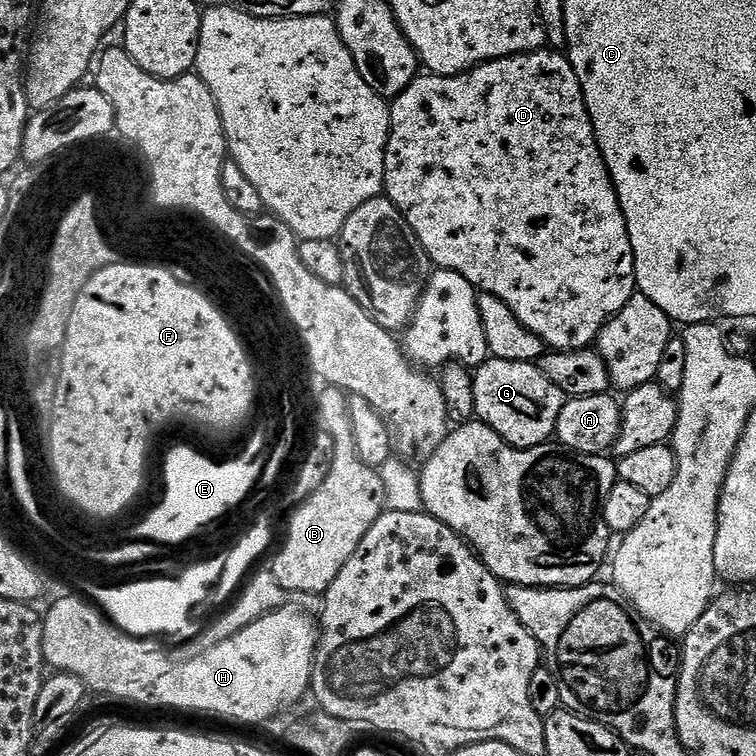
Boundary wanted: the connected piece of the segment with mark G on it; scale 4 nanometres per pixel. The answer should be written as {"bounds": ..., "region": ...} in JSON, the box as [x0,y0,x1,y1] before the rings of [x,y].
{"bounds":[472,358,566,448],"region":[[[489,358],[475,369],[472,380],[472,404],[476,407],[475,419],[481,424],[490,426],[506,443],[515,448],[533,448],[539,444],[549,443],[553,439],[558,414],[562,414],[562,406],[566,399],[564,392],[535,363],[510,362]]]}

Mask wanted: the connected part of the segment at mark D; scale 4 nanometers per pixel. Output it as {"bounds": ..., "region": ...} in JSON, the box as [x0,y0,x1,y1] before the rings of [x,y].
{"bounds":[384,50,638,352],"region":[[[560,50],[519,52],[516,56],[504,56],[501,60],[488,60],[485,64],[478,64],[475,68],[468,69],[467,72],[461,72],[458,76],[420,74],[417,75],[410,87],[401,96],[395,97],[391,101],[390,107],[392,110],[392,125],[390,126],[390,138],[386,146],[384,190],[388,199],[394,202],[396,209],[404,216],[404,221],[411,226],[413,234],[416,235],[418,242],[426,250],[429,261],[437,269],[462,274],[462,278],[466,278],[466,282],[470,282],[481,293],[506,302],[506,306],[510,306],[510,310],[518,318],[518,322],[522,326],[529,328],[534,334],[538,334],[538,338],[542,338],[542,342],[549,349],[558,352],[576,352],[580,348],[595,345],[596,338],[600,335],[601,330],[604,329],[605,322],[614,314],[618,314],[622,310],[622,306],[626,306],[626,302],[630,302],[630,298],[637,295],[638,289],[636,286],[636,271],[634,270],[634,250],[630,246],[630,238],[626,230],[626,218],[620,209],[620,203],[616,197],[616,188],[612,184],[612,176],[608,172],[606,162],[600,153],[600,147],[598,146],[596,135],[590,122],[590,114],[586,110],[586,102],[582,98],[582,86],[578,82],[578,74],[574,74],[574,66],[570,66],[567,55]]]}

